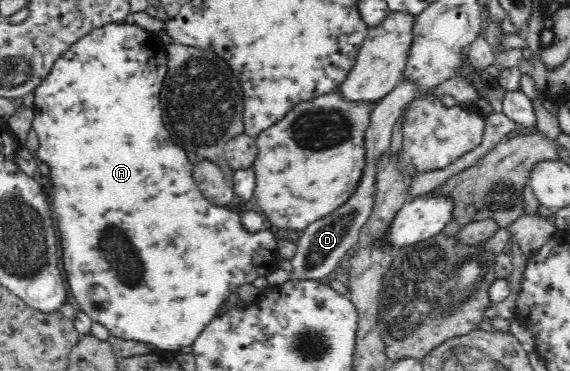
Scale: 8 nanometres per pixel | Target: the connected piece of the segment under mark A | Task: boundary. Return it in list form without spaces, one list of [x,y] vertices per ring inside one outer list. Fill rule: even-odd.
[[[108,23],[93,29],[88,35],[74,43],[53,64],[49,76],[34,90],[33,128],[38,136],[39,146],[35,156],[45,169],[52,186],[51,198],[56,223],[60,232],[63,248],[62,260],[66,270],[66,280],[70,282],[72,296],[78,302],[80,310],[93,322],[108,328],[111,337],[124,340],[137,340],[156,345],[158,349],[177,352],[180,348],[191,346],[199,332],[218,314],[218,308],[226,298],[234,294],[243,284],[251,283],[258,276],[268,276],[275,270],[278,245],[274,235],[268,231],[247,231],[241,223],[241,214],[233,212],[229,206],[213,205],[198,190],[192,176],[193,164],[187,159],[186,150],[173,143],[168,129],[162,122],[160,92],[166,78],[166,45],[158,33],[150,32],[138,25],[127,23]],[[94,290],[106,294],[106,302],[98,302]]]

